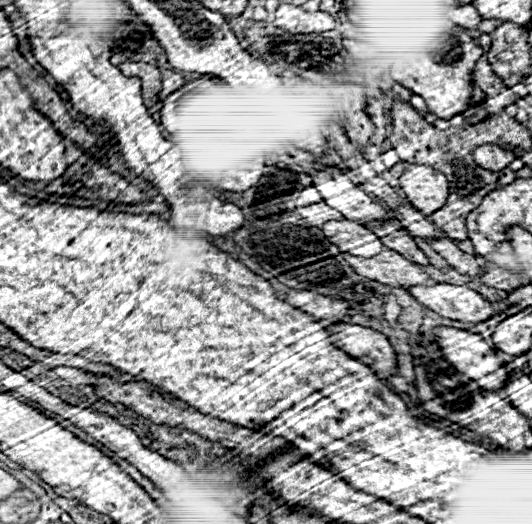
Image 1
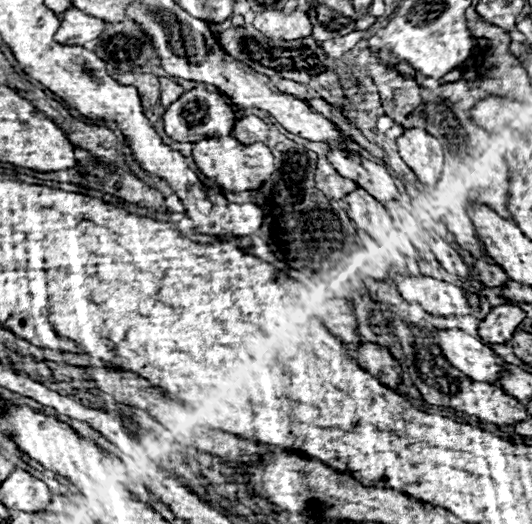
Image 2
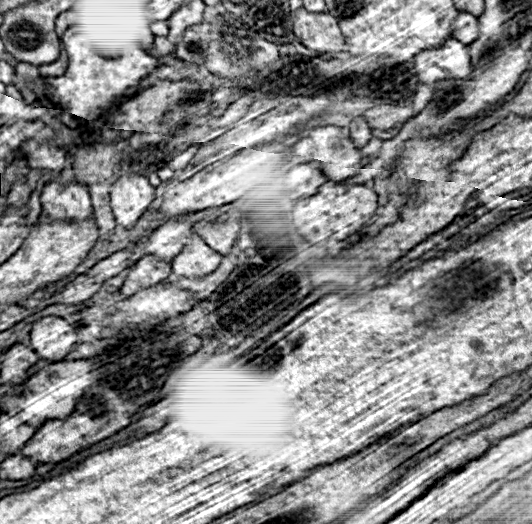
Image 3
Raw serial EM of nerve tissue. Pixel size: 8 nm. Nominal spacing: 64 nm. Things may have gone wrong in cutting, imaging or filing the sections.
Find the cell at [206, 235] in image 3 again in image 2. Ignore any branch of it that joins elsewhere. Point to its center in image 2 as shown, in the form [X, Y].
[332, 186]

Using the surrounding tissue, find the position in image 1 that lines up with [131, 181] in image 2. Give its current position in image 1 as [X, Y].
[125, 181]

